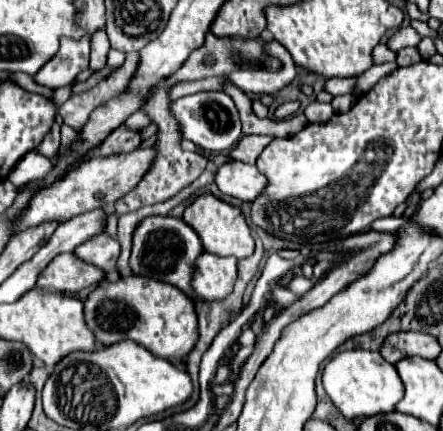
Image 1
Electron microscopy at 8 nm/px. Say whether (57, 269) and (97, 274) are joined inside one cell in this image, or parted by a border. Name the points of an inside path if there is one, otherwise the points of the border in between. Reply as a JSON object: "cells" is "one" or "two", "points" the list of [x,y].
{"cells":"one","points":[[76,273]]}

